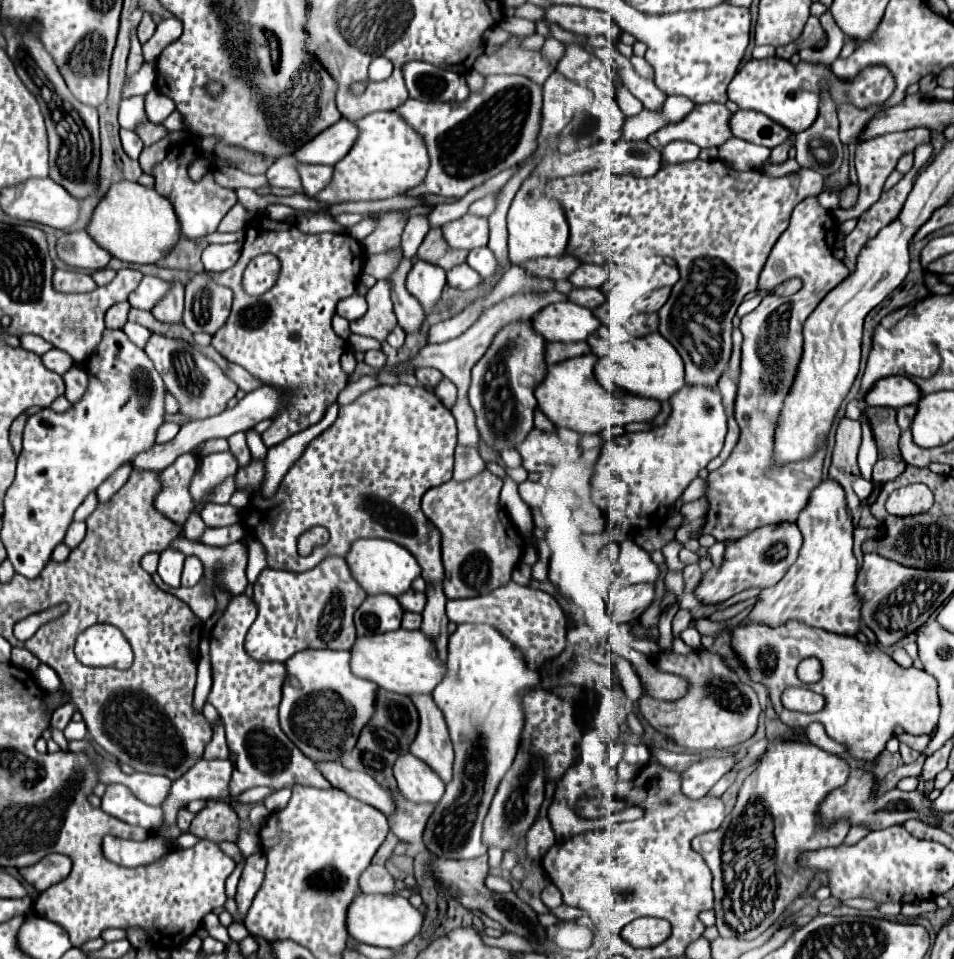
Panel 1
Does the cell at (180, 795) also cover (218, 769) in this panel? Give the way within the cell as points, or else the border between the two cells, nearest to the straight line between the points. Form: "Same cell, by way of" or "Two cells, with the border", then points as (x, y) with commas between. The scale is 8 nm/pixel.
Same cell, by way of (199, 788)

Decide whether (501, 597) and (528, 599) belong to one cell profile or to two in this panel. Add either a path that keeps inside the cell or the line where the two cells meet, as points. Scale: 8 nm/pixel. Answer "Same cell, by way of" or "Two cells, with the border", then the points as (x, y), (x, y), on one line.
Same cell, by way of (506, 594)

